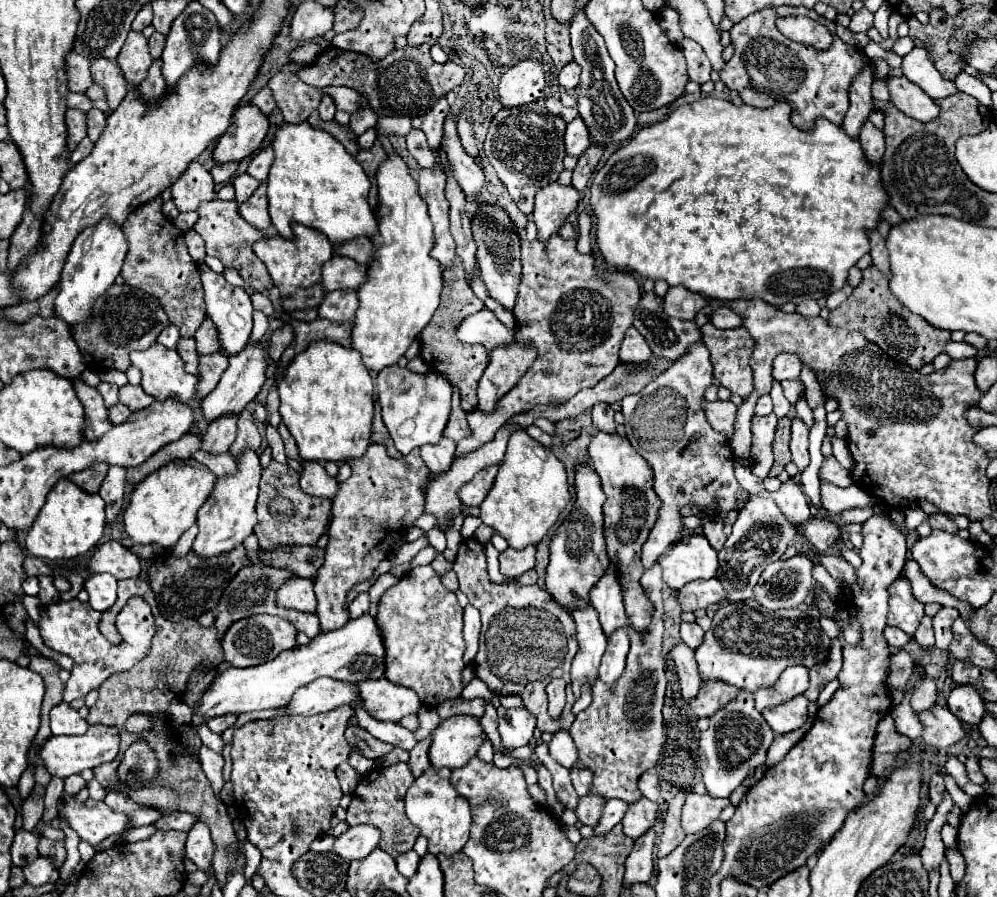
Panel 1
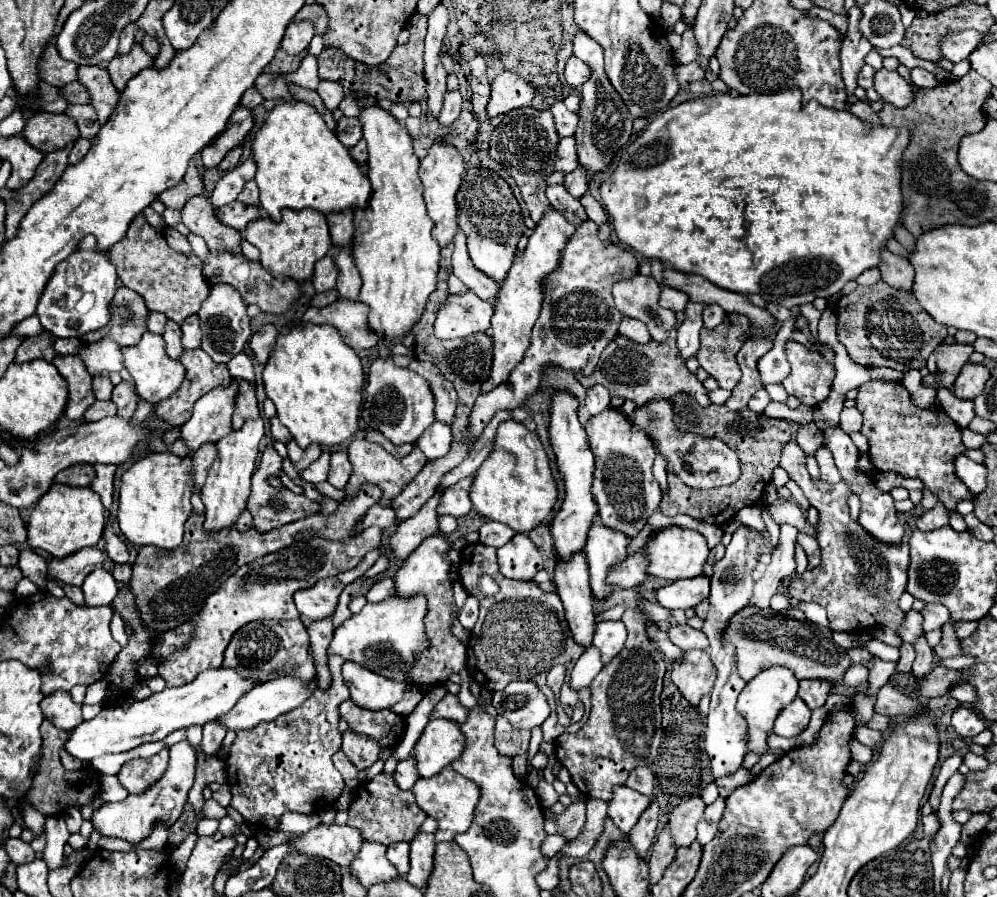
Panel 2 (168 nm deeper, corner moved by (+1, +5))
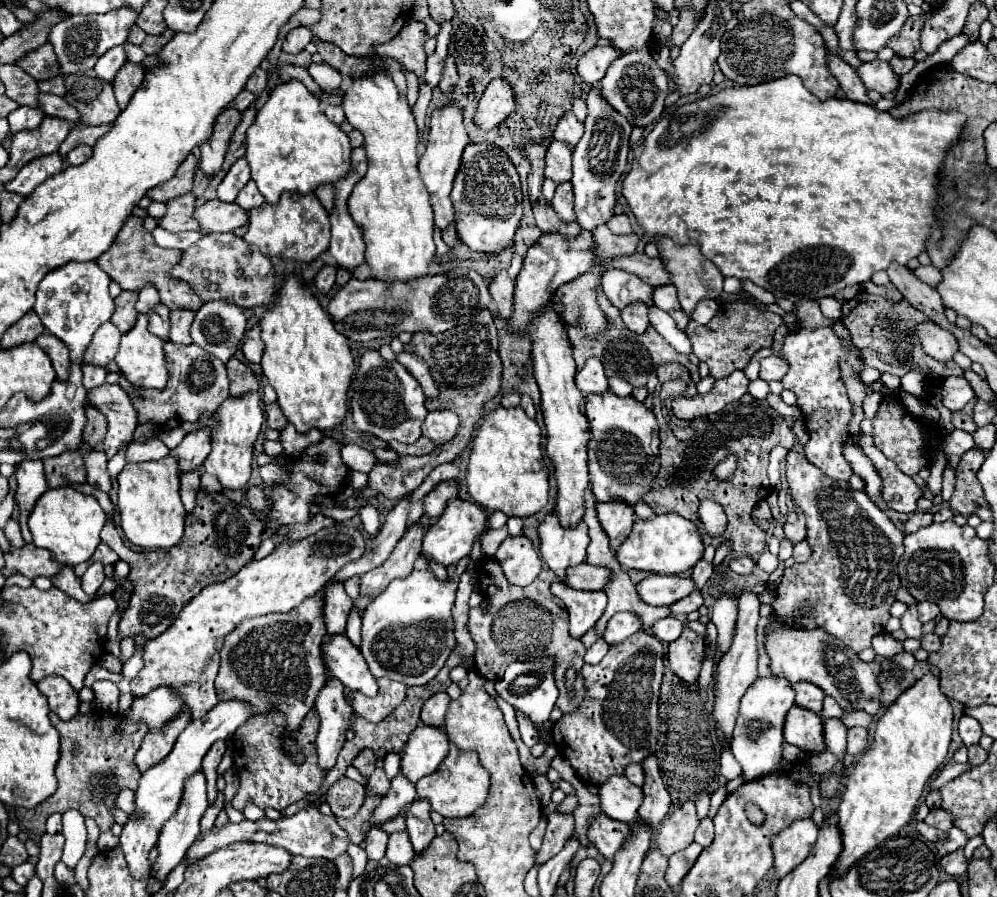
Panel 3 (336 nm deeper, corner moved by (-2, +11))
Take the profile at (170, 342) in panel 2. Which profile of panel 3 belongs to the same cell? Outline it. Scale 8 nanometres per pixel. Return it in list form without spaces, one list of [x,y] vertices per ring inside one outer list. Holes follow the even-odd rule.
[[[158,305],[156,307],[156,311],[152,313],[152,317],[148,317],[150,319],[150,331],[154,333],[154,335],[158,335],[160,339],[164,339],[164,341],[168,341],[168,331],[170,331],[170,309],[166,307],[166,305]]]

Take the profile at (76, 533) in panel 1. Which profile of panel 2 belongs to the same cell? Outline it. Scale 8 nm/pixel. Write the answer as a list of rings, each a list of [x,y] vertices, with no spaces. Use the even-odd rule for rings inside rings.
[[[51,485],[51,489],[35,503],[29,521],[27,521],[27,545],[31,549],[41,549],[57,559],[63,559],[71,553],[77,553],[85,547],[95,547],[103,535],[105,525],[105,507],[99,501],[99,495],[89,487],[69,487],[69,485]]]

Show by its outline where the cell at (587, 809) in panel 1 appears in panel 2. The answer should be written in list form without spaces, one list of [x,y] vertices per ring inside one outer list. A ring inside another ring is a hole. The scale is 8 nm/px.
[[[585,801],[571,803],[561,815],[557,815],[555,825],[559,829],[559,835],[565,837],[565,841],[571,841],[577,837],[577,833],[585,825]]]

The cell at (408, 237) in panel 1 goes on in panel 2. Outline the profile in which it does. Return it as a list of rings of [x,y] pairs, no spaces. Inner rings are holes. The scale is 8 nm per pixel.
[[[379,105],[363,107],[359,113],[359,121],[363,125],[363,139],[351,149],[351,157],[359,165],[367,163],[367,177],[373,191],[367,207],[353,209],[353,257],[351,251],[339,251],[339,247],[333,249],[335,253],[331,253],[335,265],[339,267],[337,291],[339,297],[347,299],[357,299],[359,295],[359,299],[371,309],[371,329],[377,333],[385,333],[385,339],[399,339],[421,319],[425,303],[437,287],[441,247],[439,243],[435,243],[435,237],[431,233],[435,223],[425,211],[423,187],[421,179],[417,177],[419,157],[413,151],[411,135],[389,111],[381,109]]]

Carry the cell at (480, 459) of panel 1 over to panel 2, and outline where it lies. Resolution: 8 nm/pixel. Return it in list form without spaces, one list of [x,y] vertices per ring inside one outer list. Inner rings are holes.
[[[435,493],[435,495],[421,507],[421,511],[419,511],[415,517],[403,521],[403,523],[397,527],[397,531],[391,535],[389,549],[391,549],[393,559],[395,559],[395,563],[397,563],[399,567],[401,567],[403,561],[409,557],[409,553],[421,545],[423,539],[427,539],[427,537],[431,537],[431,535],[435,535],[435,533],[439,531],[439,529],[437,529],[437,519],[439,519],[439,515],[437,515],[437,511],[435,511],[435,509],[437,509],[437,503],[439,503],[439,497],[441,497],[441,493]]]

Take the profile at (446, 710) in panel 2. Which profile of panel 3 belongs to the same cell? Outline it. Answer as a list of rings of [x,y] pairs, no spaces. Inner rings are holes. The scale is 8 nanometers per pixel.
[[[436,693],[434,697],[430,697],[430,699],[424,703],[422,713],[420,713],[420,719],[422,719],[424,723],[428,723],[428,725],[444,727],[448,705],[450,705],[448,693]]]

